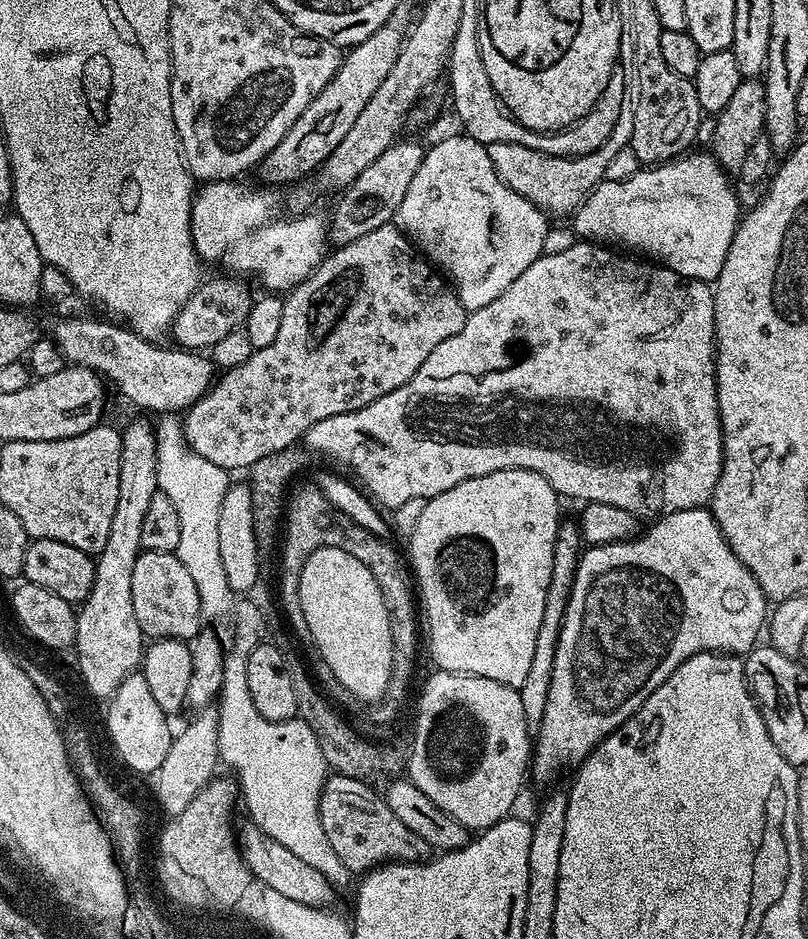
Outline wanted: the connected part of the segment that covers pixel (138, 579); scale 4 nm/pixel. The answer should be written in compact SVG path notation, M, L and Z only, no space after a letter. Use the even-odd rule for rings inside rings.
M141 551L134 562L134 583L130 590L134 594L134 615L145 637L188 642L202 631L198 589L176 552Z

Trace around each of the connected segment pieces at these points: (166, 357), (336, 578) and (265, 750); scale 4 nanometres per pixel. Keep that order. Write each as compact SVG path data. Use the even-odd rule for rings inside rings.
M82 316L62 318L50 334L67 363L88 367L107 381L112 380L130 403L159 414L180 414L212 387L214 365L207 355L177 346L159 348L159 343L145 340L131 328L104 320Z
M319 548L306 558L300 571L298 602L302 606L302 614L306 614L306 626L312 635L311 647L316 647L333 678L350 695L365 700L369 706L379 702L386 694L392 673L392 639L386 602L382 598L382 590L378 590L378 582L374 582L374 574L370 574L354 554L346 554L346 550Z
M251 614L252 616L244 616L241 618L240 621L236 624L236 633L232 636L232 644L230 640L230 647L225 651L224 653L224 669L222 670L222 686L220 687L220 692L218 695L218 707L220 709L220 713L218 714L218 750L220 751L220 758L221 761L226 765L229 764L230 767L233 768L236 773L234 773L234 779L238 785L239 791L242 793L242 804L244 807L244 804L246 807L248 807L248 812L250 815L251 823L256 824L258 827L260 827L267 836L270 838L274 838L274 842L279 842L281 846L286 846L286 850L290 850L290 854L296 855L297 858L302 858L302 862L306 862L309 864L309 866L314 866L314 870L320 870L322 874L326 874L326 878L328 881L331 882L333 886L340 886L340 884L344 884L347 882L348 879L350 879L350 873L348 871L348 868L346 866L342 866L342 862L338 862L338 854L334 854L334 850L330 850L330 846L326 842L326 834L322 834L322 822L320 821L320 815L318 814L318 806L320 805L320 791L322 790L322 786L324 785L324 781L326 777L329 775L330 769L328 767L328 764L326 761L323 760L322 756L322 749L320 746L318 746L318 738L314 736L314 731L310 730L310 726L306 724L302 719L299 718L293 718L291 720L283 720L282 722L270 722L266 718L262 718L262 714L258 714L258 710L254 710L254 698L250 698L250 686L246 682L246 662L250 658L250 654L256 647L259 646L259 644L262 642L262 636L260 636L260 623L262 623L261 617L256 614Z

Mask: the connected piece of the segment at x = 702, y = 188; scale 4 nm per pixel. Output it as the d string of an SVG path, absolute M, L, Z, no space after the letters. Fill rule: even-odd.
M696 151L665 164L641 167L641 172L625 180L601 180L571 217L577 237L619 246L691 280L714 282L722 262L726 262L730 242L742 219L742 207L728 181L731 179L711 151Z

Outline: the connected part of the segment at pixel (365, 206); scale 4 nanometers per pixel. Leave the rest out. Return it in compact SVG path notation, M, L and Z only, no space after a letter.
M401 139L394 142L348 188L339 193L340 201L330 216L330 240L339 246L354 242L354 238L362 238L362 234L370 234L370 230L378 230L378 226L395 221L398 206L402 206L402 198L406 198L406 190L410 187L410 178L418 174L418 166L422 166L425 145L415 144L412 140Z

